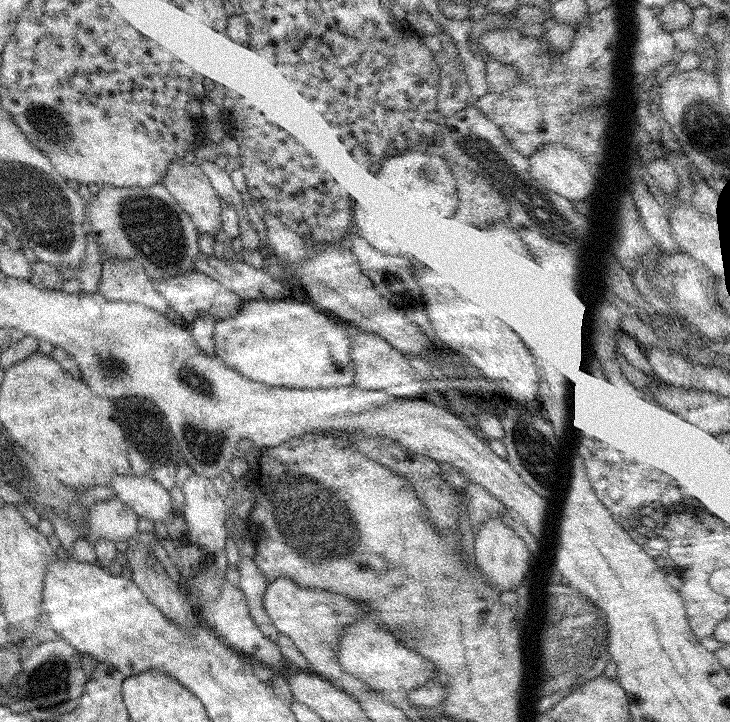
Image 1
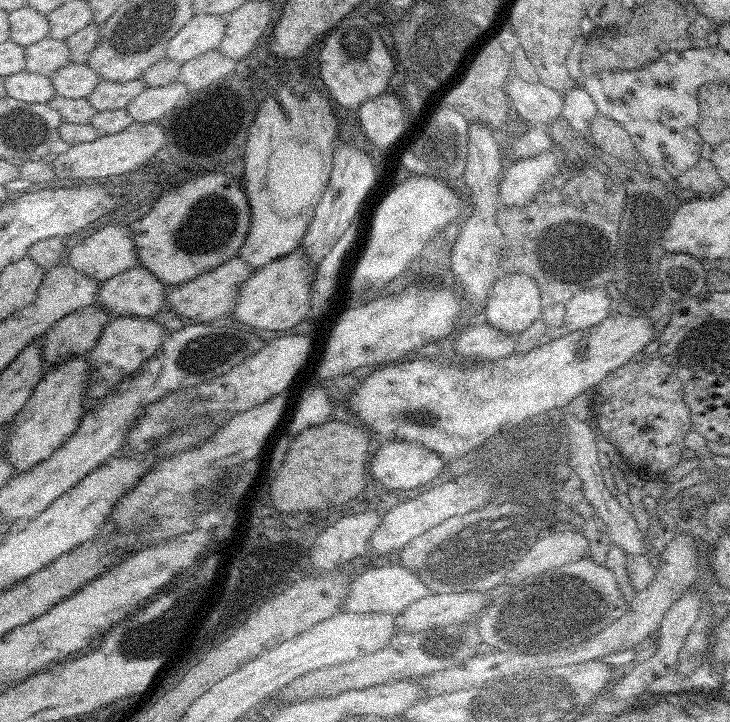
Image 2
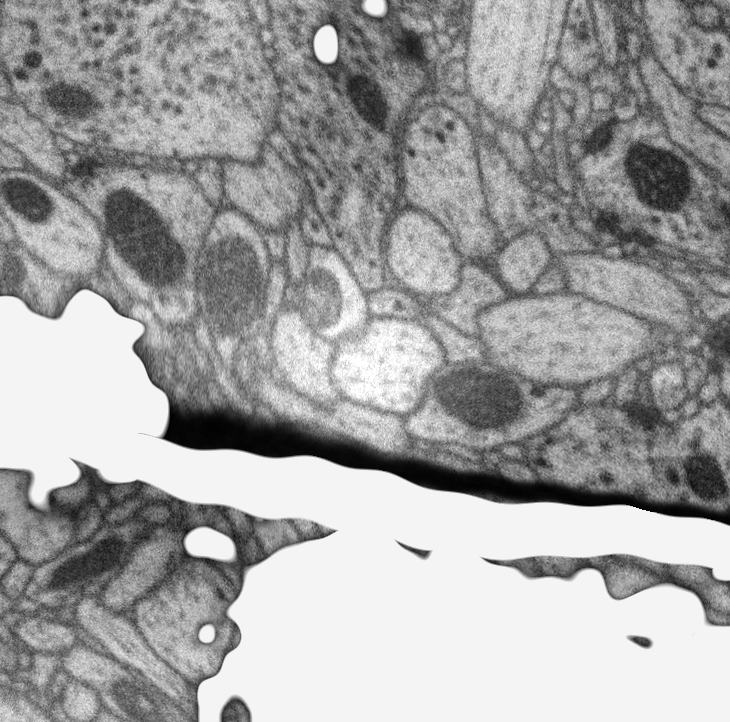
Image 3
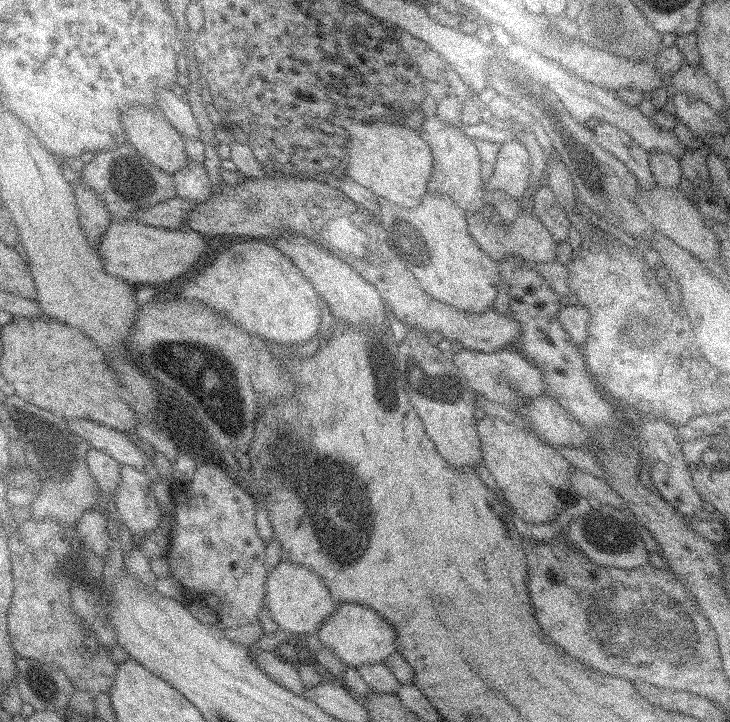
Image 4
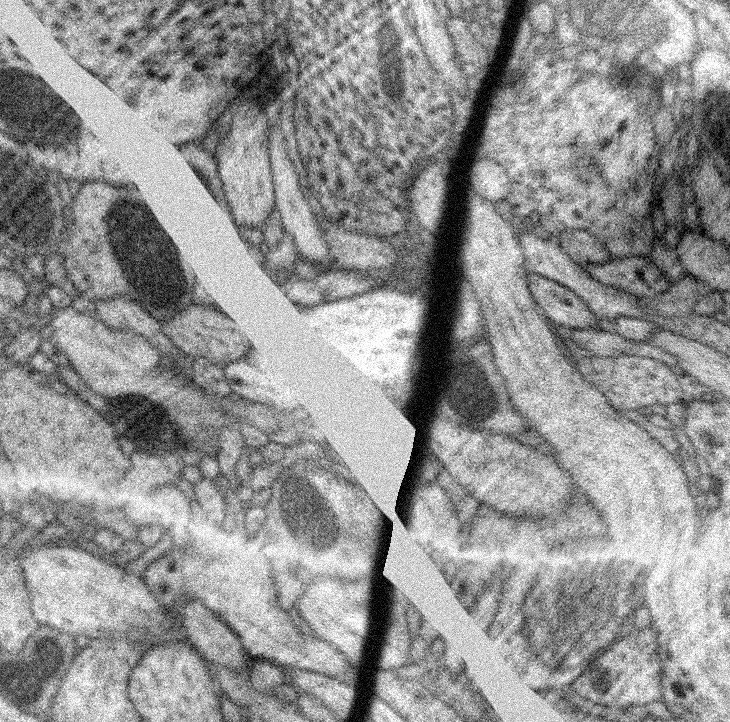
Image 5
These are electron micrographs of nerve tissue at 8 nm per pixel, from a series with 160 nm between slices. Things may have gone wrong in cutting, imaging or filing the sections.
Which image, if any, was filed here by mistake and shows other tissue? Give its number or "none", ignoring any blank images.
2

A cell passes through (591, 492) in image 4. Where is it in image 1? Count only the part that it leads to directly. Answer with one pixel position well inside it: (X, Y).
(124, 349)

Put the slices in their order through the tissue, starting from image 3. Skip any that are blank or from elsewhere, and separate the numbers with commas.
3, 5, 1, 4

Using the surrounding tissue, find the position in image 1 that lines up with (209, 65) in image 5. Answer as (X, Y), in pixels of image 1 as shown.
(167, 140)

